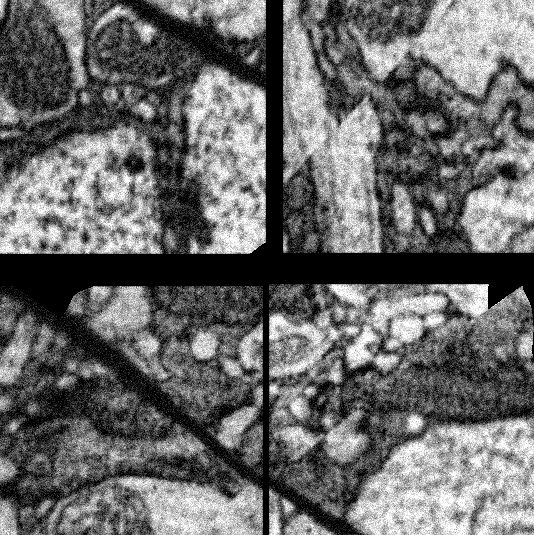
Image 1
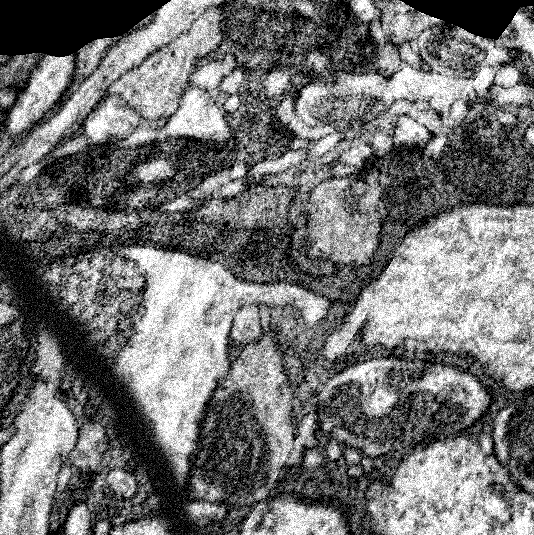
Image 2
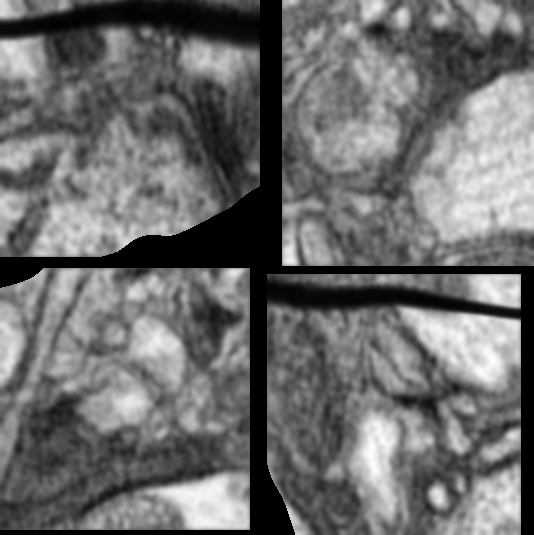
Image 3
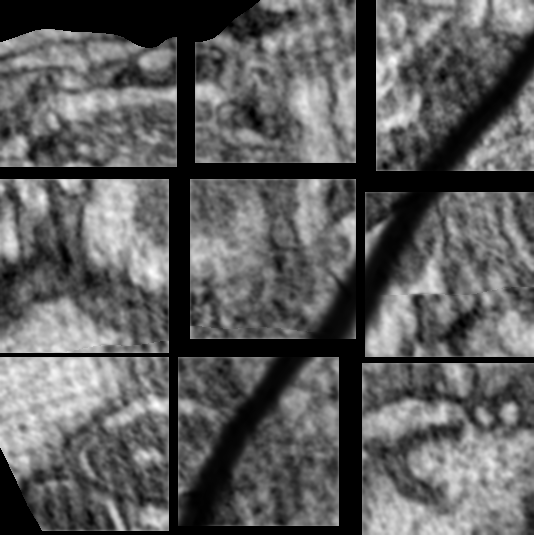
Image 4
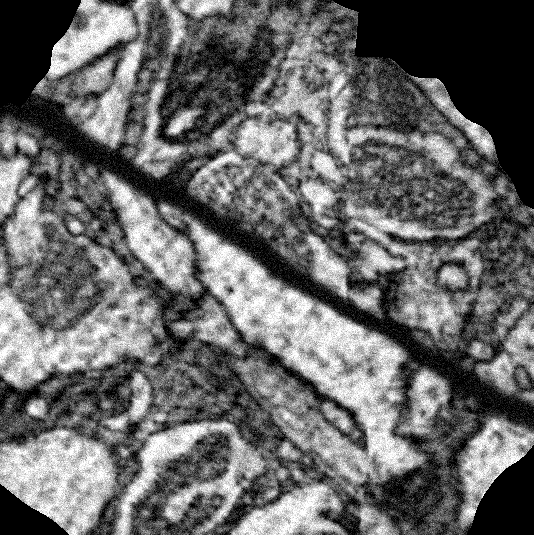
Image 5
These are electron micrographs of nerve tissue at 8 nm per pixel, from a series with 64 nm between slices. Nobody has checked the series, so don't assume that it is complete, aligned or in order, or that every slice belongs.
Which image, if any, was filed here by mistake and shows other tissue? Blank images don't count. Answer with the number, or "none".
none

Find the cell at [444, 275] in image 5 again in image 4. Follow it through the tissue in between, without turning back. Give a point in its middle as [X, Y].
[523, 337]

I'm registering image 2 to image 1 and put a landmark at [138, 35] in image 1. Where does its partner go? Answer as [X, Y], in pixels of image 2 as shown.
[363, 402]

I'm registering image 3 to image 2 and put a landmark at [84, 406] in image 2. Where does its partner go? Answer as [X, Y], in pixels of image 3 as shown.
[394, 398]

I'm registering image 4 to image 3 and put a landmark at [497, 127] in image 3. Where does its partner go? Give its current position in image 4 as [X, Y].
[68, 338]

